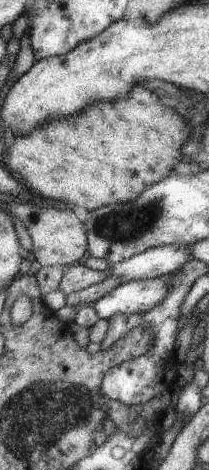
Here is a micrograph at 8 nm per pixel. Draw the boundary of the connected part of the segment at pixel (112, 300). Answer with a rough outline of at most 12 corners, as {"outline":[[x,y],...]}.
{"outline":[[164,277],[120,284],[92,304],[99,319],[146,313]]}

